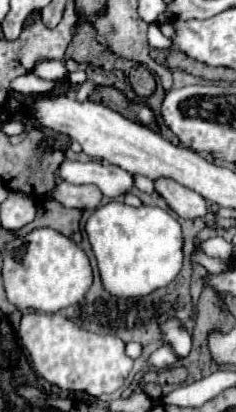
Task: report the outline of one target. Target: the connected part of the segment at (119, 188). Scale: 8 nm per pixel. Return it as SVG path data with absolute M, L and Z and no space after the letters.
M65 159L65 163L59 167L59 177L75 185L93 183L105 197L125 195L134 187L133 175L114 165L103 165L101 161L79 163Z

